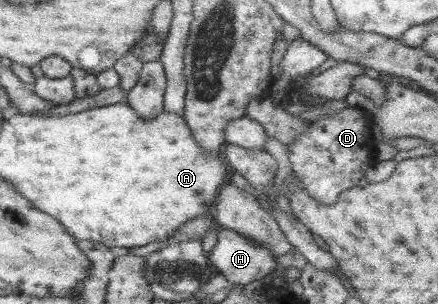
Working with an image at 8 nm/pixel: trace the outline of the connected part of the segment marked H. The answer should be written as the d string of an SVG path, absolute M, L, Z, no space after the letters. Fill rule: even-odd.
M217 227L217 243L213 250L208 254L212 265L216 267L218 273L234 285L248 285L249 282L262 279L276 269L276 259L269 249L264 245L258 245L255 241L240 235L236 231Z

